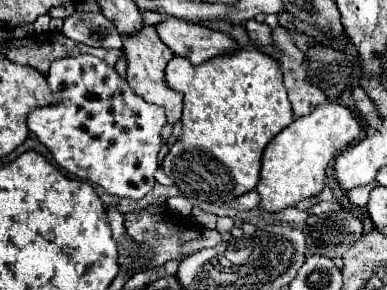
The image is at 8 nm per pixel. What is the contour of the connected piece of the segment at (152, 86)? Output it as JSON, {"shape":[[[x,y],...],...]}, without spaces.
{"shape":[[[144,26],[134,36],[122,36],[122,40],[124,40],[124,50],[126,50],[126,60],[128,60],[126,80],[128,80],[130,88],[136,94],[140,94],[144,100],[158,104],[158,106],[164,106],[166,122],[176,124],[182,116],[182,94],[168,88],[168,84],[164,82],[164,68],[166,68],[168,60],[174,56],[172,50],[158,38],[154,26]]]}

